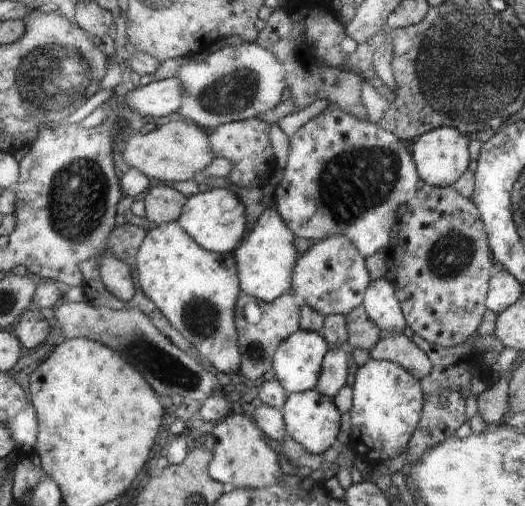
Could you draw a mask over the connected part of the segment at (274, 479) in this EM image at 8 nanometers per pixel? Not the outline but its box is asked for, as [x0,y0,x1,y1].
[209,408,282,489]

